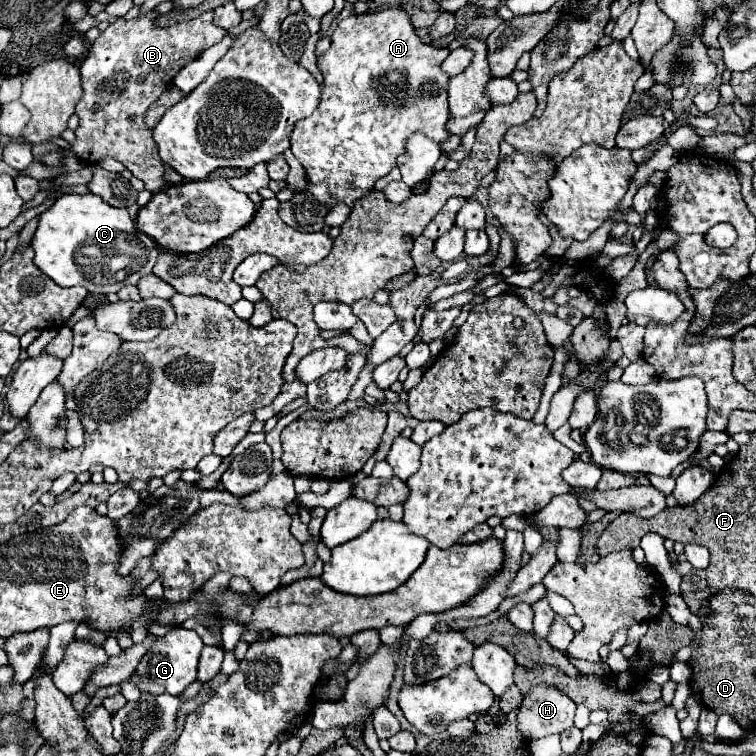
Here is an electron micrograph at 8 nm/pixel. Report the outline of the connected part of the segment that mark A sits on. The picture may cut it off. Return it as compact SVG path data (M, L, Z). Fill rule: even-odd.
M381 9L341 19L331 35L331 47L317 57L317 67L323 73L321 103L317 111L299 121L291 133L291 151L307 173L307 193L323 201L327 209L339 201L351 207L359 197L371 191L379 177L395 167L395 159L403 153L403 143L411 133L423 131L437 143L449 139L445 129L449 117L449 75L441 69L447 55L449 49L421 43L407 13L401 9Z

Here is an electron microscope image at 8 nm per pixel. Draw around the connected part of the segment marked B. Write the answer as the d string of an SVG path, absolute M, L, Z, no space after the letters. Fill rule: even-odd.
M149 11L131 21L117 19L89 45L79 65L83 99L75 113L81 117L81 123L75 131L73 147L65 149L85 163L97 163L103 157L121 161L151 193L165 187L163 161L155 153L151 129L145 127L143 115L171 87L171 81L187 63L225 37L225 31L213 25L211 11L169 29L157 29L155 17L157 13Z

